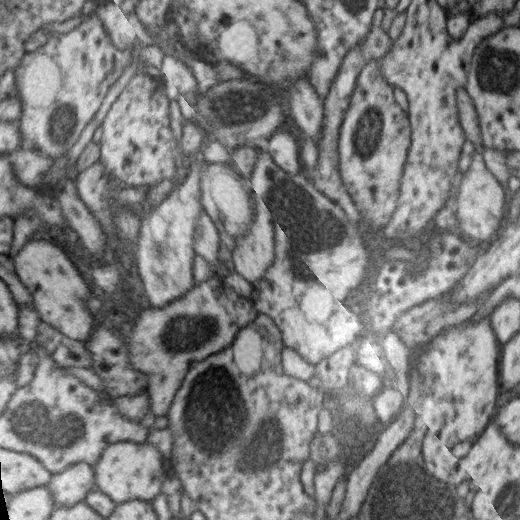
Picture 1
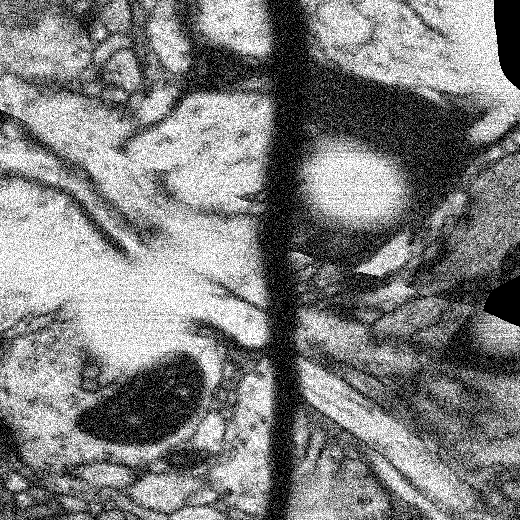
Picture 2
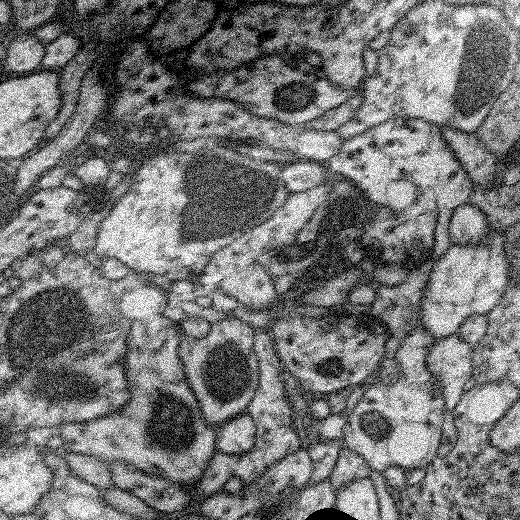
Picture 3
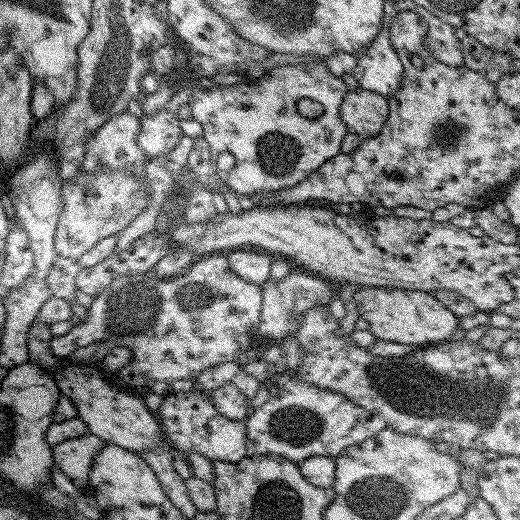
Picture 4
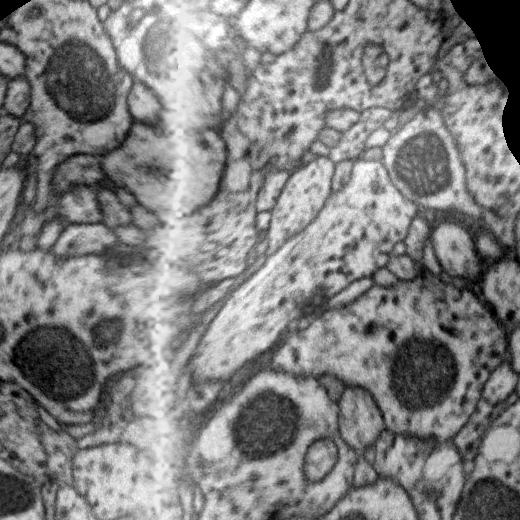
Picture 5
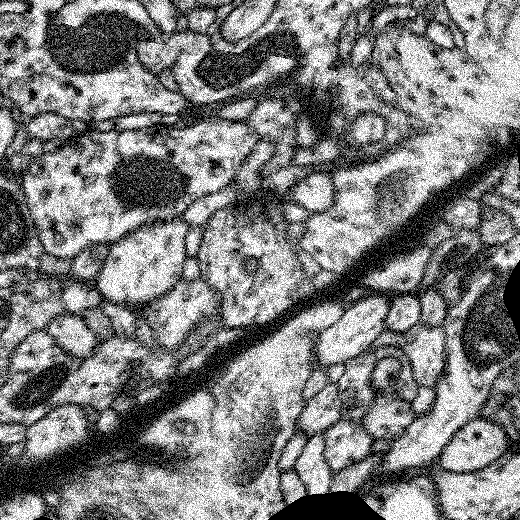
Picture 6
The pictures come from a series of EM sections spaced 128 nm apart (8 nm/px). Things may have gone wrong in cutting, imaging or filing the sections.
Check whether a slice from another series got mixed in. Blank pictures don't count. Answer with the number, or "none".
2

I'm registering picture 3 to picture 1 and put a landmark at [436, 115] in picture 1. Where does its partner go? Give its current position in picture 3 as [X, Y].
[280, 28]

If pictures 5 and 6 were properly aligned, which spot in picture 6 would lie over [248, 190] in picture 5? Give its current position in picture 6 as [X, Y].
[195, 318]

